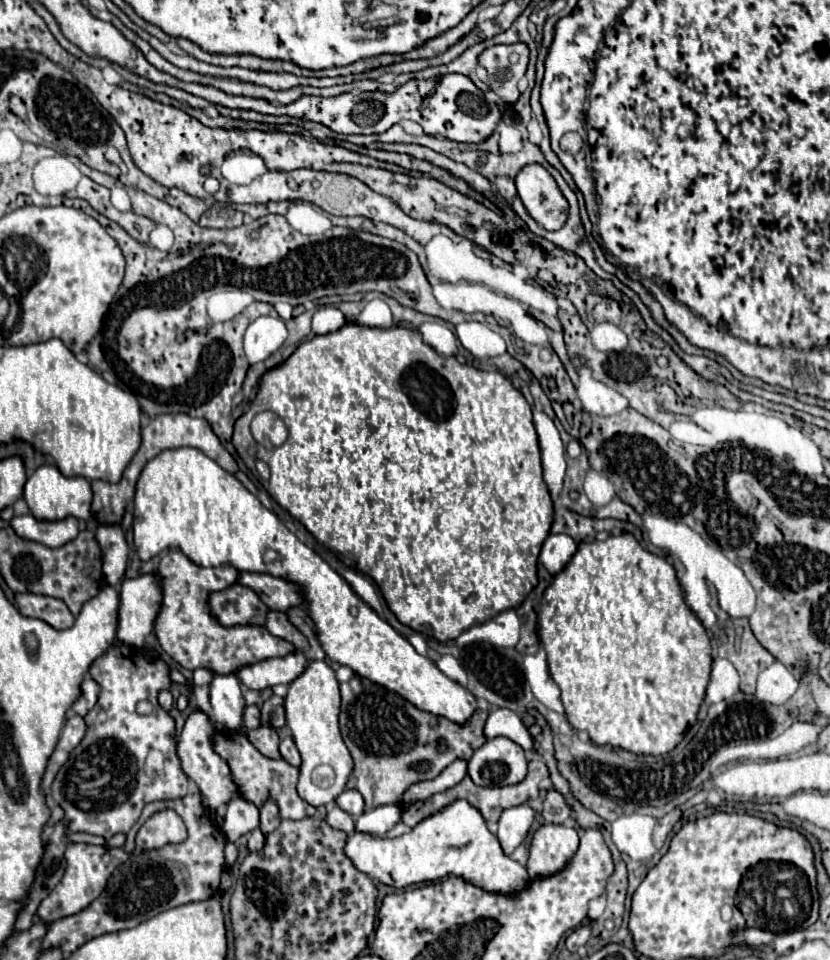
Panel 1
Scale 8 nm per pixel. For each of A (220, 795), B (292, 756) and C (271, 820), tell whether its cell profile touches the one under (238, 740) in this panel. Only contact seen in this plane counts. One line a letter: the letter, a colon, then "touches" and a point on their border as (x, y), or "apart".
A: touches (225, 763)
B: touches (287, 762)
C: touches (275, 803)

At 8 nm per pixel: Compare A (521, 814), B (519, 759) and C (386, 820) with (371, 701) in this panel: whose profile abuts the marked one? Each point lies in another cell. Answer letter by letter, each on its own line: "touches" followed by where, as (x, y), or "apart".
A: apart
B: touches (477, 749)
C: touches (383, 804)

